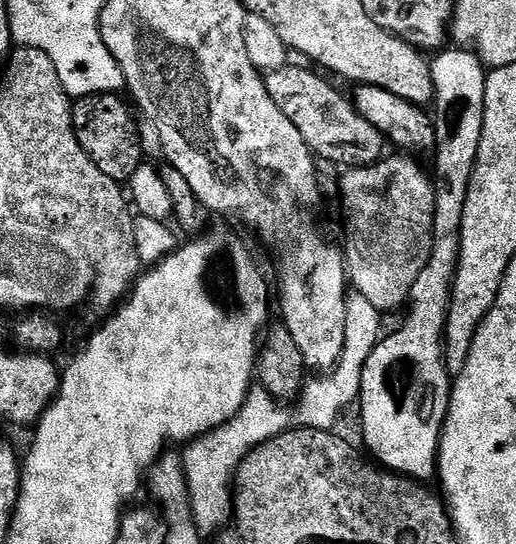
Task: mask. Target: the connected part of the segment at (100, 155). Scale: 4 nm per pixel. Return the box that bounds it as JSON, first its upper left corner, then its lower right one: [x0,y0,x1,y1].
[71,92,145,182]

